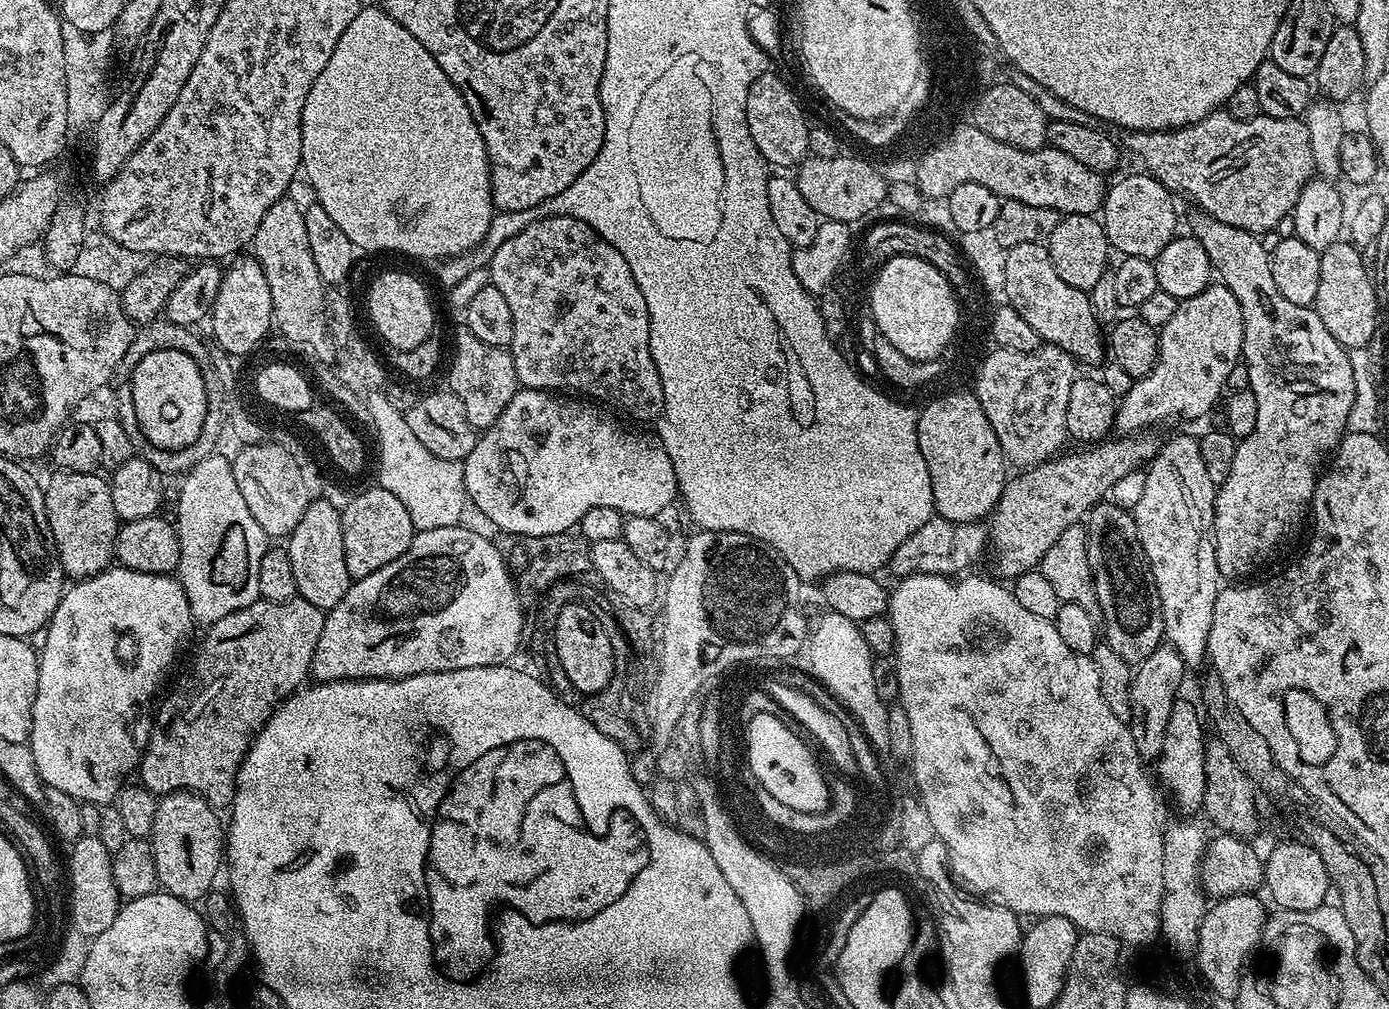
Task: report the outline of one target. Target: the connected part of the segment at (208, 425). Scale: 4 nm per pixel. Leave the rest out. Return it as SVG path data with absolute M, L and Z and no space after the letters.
M157 318L155 320L149 320L143 325L139 325L134 331L129 345L129 349L126 350L122 356L121 369L126 372L131 372L136 368L138 362L142 360L146 355L152 353L154 350L182 350L183 353L190 354L195 361L198 362L200 372L203 374L203 382L207 388L207 412L206 419L202 424L202 430L199 431L198 438L190 446L179 448L177 450L158 448L149 442L141 433L141 428L138 426L137 414L134 411L134 400L130 392L124 392L116 398L116 404L114 406L113 413L116 420L118 420L129 435L133 453L140 456L144 461L150 463L161 475L170 476L170 474L187 473L187 471L198 462L204 461L208 456L215 455L217 451L217 444L220 438L221 428L229 427L230 417L228 418L228 404L230 404L230 398L224 392L220 392L220 373L219 365L217 363L217 357L225 353L221 348L217 347L215 343L205 342L201 338L194 334L195 331L191 328L179 326L177 323L170 322L167 318Z

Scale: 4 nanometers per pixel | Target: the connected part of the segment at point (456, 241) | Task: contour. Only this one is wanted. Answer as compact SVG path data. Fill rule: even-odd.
M378 6L361 7L358 14L354 14L354 22L342 30L342 38L338 38L338 46L334 54L330 54L330 62L326 62L326 70L318 74L314 86L310 86L310 94L306 94L306 106L302 110L302 158L300 159L303 175L308 175L308 180L312 183L312 188L316 191L315 203L321 204L334 218L334 226L338 230L343 230L346 238L358 250L364 248L368 252L405 252L408 256L421 256L424 260L436 260L449 258L472 251L486 238L487 231L490 230L491 220L494 215L494 205L492 202L492 179L490 178L490 166L488 165L488 155L486 154L486 142L482 134L478 134L478 122L474 122L474 114L462 98L462 94L446 78L446 73L442 71L442 66L390 14L386 14Z

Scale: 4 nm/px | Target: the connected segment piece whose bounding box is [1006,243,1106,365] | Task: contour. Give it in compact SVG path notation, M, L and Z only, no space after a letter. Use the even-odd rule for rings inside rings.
M1023 243L1007 251L1006 292L1011 307L1047 345L1059 347L1081 363L1099 365L1106 356L1106 336L1095 318L1089 295L1058 277L1058 272L1049 262L1047 245Z

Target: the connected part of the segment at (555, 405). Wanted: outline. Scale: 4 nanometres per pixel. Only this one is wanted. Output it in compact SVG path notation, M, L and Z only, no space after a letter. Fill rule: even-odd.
M521 387L514 394L510 406L506 406L506 410L502 410L500 417L477 439L474 450L470 450L468 457L462 461L464 490L470 497L471 507L473 504L494 527L501 528L508 536L547 536L575 529L580 523L582 514L586 514L586 510L594 510L594 506L614 506L614 510L623 512L625 517L659 517L660 512L666 511L671 506L672 499L675 501L678 496L674 462L670 462L670 454L666 454L666 450L660 445L660 441L655 435L643 436L640 432L631 432L630 429L623 428L611 414L613 415L611 411L584 398L569 398L567 395L553 394L543 388Z

